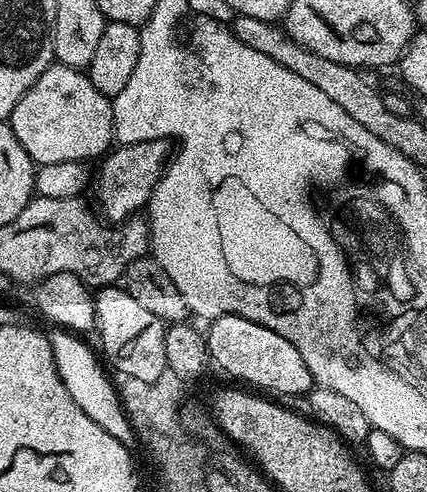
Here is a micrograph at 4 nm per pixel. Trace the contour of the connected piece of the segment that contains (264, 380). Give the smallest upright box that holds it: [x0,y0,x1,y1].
[206,315,314,397]

